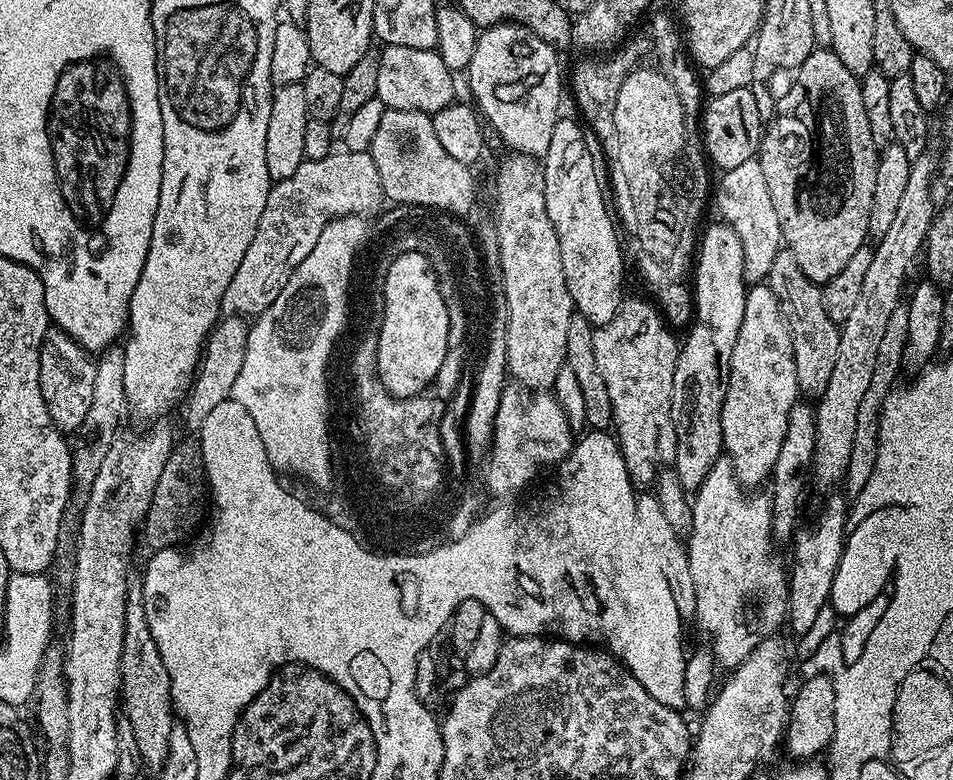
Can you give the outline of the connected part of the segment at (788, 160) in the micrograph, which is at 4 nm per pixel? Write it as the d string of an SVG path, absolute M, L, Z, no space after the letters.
M817 46L810 56L806 58L794 69L792 85L788 88L788 93L784 97L779 97L778 103L774 108L774 115L767 125L760 141L760 151L758 159L762 166L762 175L766 177L766 187L770 189L770 198L774 202L774 210L778 213L778 226L786 249L798 262L802 272L806 277L813 280L819 286L828 283L834 274L840 273L846 267L846 262L850 262L850 257L857 250L865 247L869 239L868 225L870 223L870 208L873 201L875 170L878 157L878 145L870 134L870 122L866 119L866 105L862 102L860 93L860 80L846 66L842 66L838 54L834 54L831 47Z

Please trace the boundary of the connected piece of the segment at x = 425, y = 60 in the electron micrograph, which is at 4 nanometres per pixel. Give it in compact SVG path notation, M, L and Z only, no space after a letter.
M393 44L387 45L383 49L384 53L379 53L378 59L380 65L378 66L378 86L376 87L376 99L381 100L383 102L385 108L393 108L394 110L418 110L419 112L433 113L438 110L442 110L447 106L447 104L453 103L454 97L452 96L456 92L456 84L454 81L454 74L451 72L449 68L444 65L442 62L442 58L440 57L439 52L427 48L426 50L414 50L410 46L394 46Z

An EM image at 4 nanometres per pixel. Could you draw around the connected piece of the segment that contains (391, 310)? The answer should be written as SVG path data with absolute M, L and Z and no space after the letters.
M405 252L394 258L386 275L384 296L377 374L390 394L416 396L432 383L442 367L442 358L450 355L447 348L450 318L430 258L422 252Z

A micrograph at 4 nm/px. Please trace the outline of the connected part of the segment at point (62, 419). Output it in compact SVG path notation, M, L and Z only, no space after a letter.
M49 330L44 335L38 382L42 386L42 398L46 398L46 410L50 410L50 418L61 432L79 433L82 422L86 422L86 414L90 414L90 402L94 398L95 373L96 360L82 346L78 346L70 334Z

